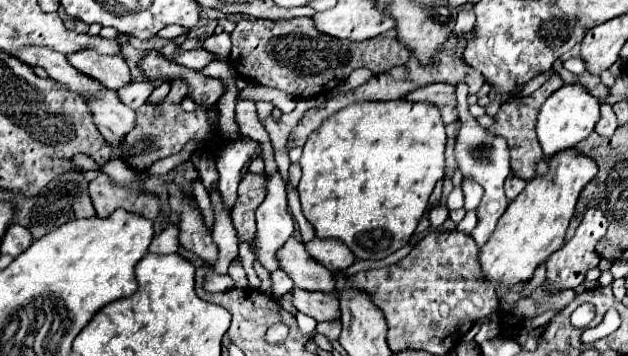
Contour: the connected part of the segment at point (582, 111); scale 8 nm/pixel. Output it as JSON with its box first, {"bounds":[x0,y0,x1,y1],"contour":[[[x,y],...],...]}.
{"bounds":[537,84,599,156],"contour":[[[563,84],[563,88],[555,90],[547,102],[543,104],[539,116],[537,116],[537,136],[543,148],[545,156],[553,156],[555,152],[563,150],[563,148],[573,148],[575,144],[579,144],[583,138],[587,138],[595,124],[599,122],[599,98],[591,96],[587,92],[587,88],[583,88],[581,84]]]}

